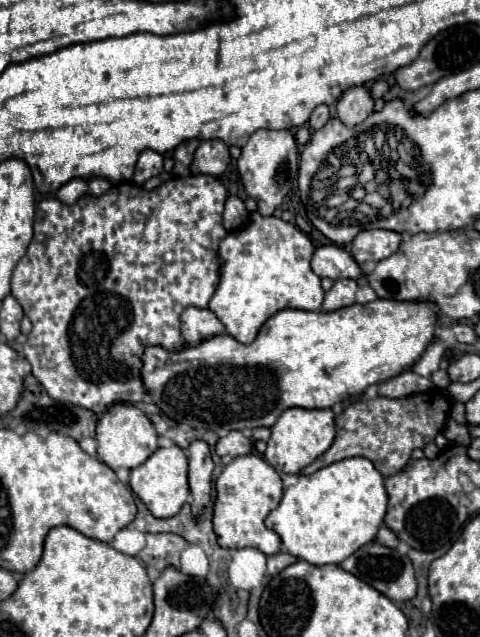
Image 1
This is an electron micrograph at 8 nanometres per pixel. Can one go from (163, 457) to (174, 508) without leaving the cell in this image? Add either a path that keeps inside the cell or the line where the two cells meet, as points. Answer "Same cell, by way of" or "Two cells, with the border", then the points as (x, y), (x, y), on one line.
Same cell, by way of (165, 483)

